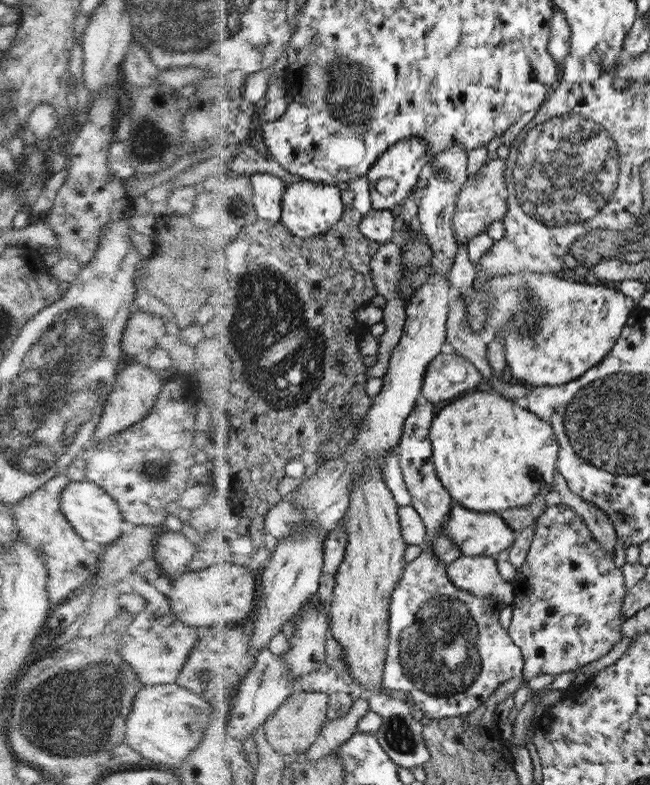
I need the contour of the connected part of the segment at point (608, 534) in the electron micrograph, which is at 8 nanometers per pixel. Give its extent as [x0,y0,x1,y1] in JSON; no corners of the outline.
[552,467,617,554]

